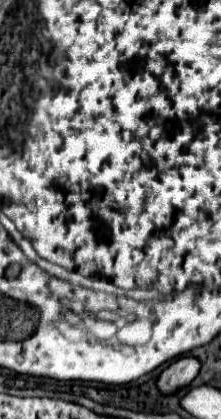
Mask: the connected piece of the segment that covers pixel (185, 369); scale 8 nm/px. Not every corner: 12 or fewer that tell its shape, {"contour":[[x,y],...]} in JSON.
{"contour":[[179,358],[161,372],[163,394],[187,386],[199,374],[201,360]]}

